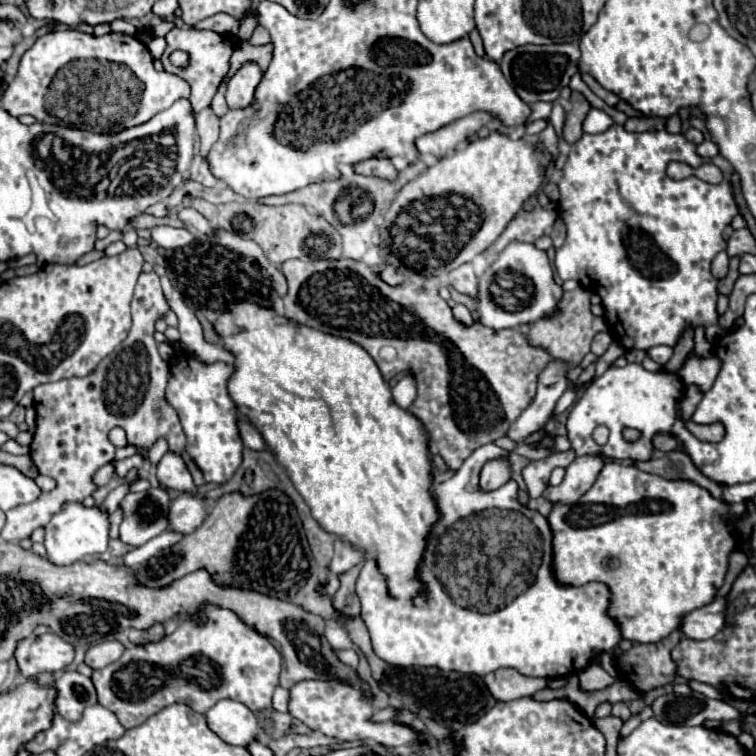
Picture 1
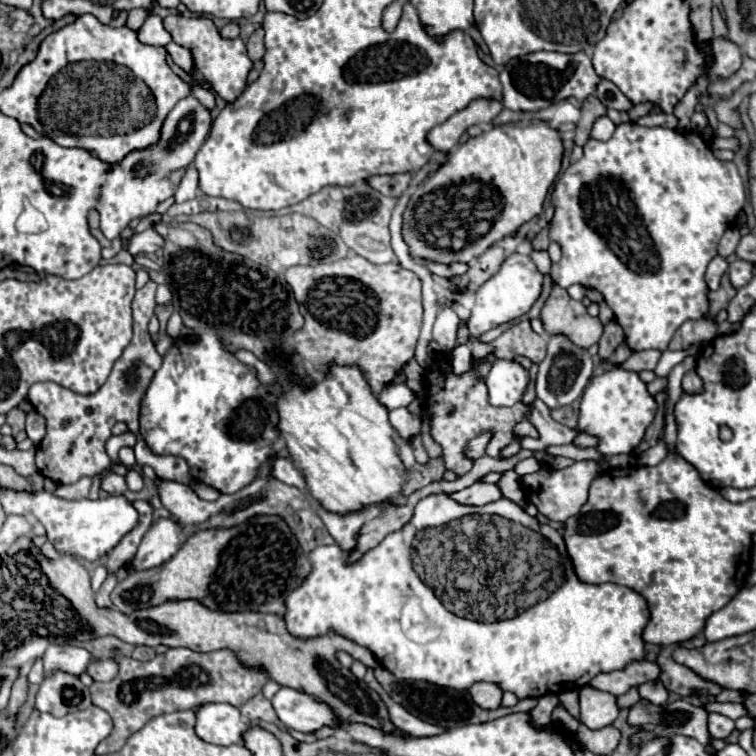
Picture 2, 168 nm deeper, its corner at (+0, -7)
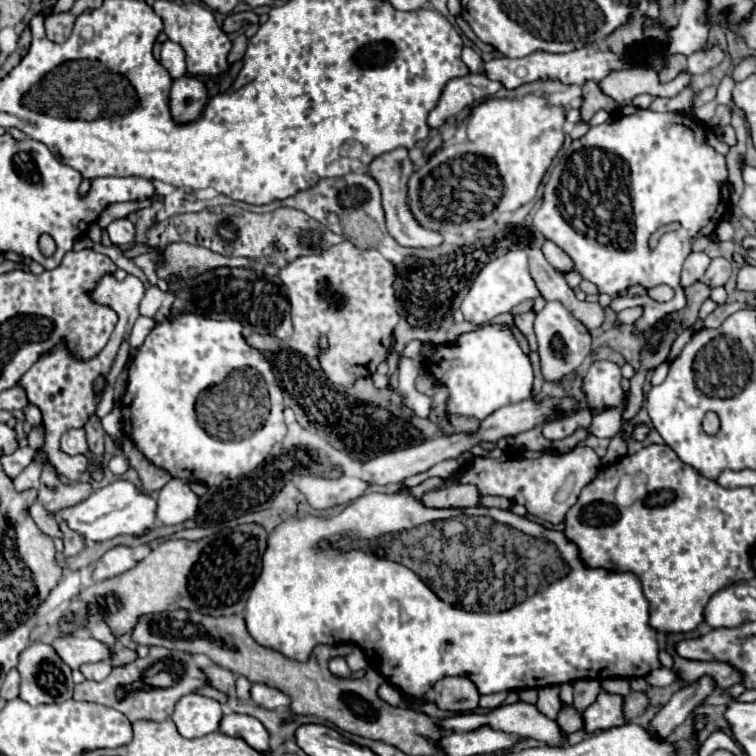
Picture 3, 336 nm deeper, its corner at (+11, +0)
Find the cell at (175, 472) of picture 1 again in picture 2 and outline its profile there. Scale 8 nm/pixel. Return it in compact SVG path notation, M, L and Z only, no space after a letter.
M157 479L155 485L159 489L159 495L161 495L165 509L183 527L205 523L211 515L217 515L223 507L233 505L237 499L243 499L243 497L247 497L255 491L255 485L249 485L243 491L239 491L237 495L221 495L217 501L211 503L211 501L199 499L195 495L195 491L189 485L183 485L183 483Z

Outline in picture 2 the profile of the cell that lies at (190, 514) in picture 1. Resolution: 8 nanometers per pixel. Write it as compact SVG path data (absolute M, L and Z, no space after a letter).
M159 519L145 533L135 557L129 561L129 567L133 567L135 571L159 567L179 551L181 547L179 537L181 537L179 523L175 523L173 519Z

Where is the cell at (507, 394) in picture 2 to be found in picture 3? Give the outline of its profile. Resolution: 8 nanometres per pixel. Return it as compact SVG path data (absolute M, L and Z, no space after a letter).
M486 326L482 330L462 334L454 346L436 346L426 366L438 382L450 388L446 410L452 414L482 420L506 404L530 398L534 378L532 366L508 328Z

